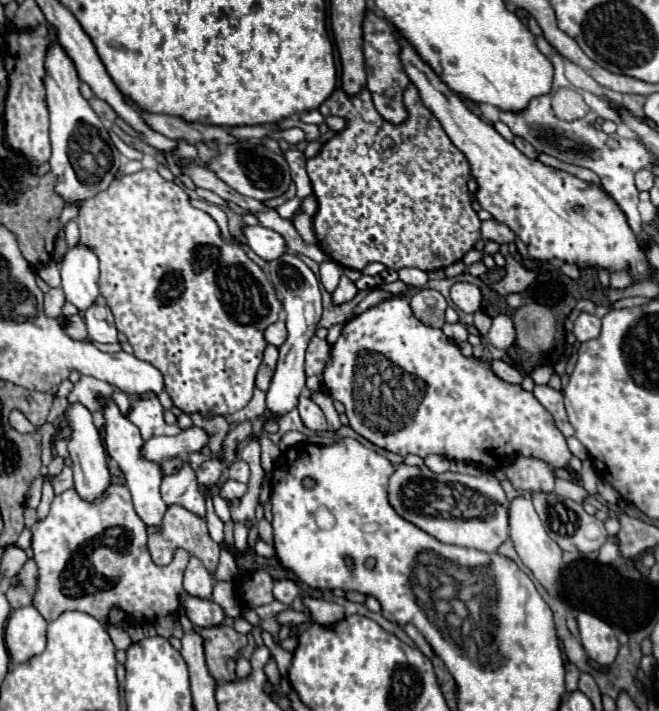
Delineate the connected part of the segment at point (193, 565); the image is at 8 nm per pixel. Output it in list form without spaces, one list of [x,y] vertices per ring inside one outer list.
[[[195,557],[189,559],[189,565],[185,569],[185,579],[183,579],[183,589],[199,599],[211,599],[213,593],[213,577],[207,573],[203,563]]]

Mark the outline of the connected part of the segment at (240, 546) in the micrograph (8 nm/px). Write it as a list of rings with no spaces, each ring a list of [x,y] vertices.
[[[241,523],[235,525],[235,549],[239,555],[247,551],[247,529]]]

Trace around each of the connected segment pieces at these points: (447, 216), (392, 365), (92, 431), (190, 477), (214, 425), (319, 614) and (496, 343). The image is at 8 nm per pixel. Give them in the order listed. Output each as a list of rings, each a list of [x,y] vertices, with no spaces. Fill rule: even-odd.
[[[413,83],[405,89],[405,109],[407,119],[393,125],[377,113],[367,87],[357,95],[347,95],[343,89],[335,89],[335,93],[319,107],[321,115],[337,115],[347,123],[343,131],[325,141],[321,151],[307,161],[307,173],[319,203],[319,211],[313,217],[317,243],[343,267],[361,271],[369,263],[383,263],[393,271],[403,267],[437,271],[461,261],[481,237],[481,221],[471,207],[467,191],[471,173],[465,155],[451,143],[439,119],[423,105]]]
[[[397,297],[381,301],[345,325],[333,347],[331,361],[325,367],[323,387],[333,399],[339,399],[345,405],[349,425],[355,433],[381,449],[399,453],[401,457],[413,453],[425,459],[427,455],[437,453],[447,459],[477,463],[489,471],[503,465],[503,461],[511,455],[539,457],[551,465],[555,477],[567,481],[575,479],[573,469],[569,467],[573,453],[569,451],[561,431],[555,427],[553,417],[535,399],[535,395],[525,391],[521,385],[499,379],[489,361],[465,357],[441,329],[423,325],[411,313],[407,299]],[[421,395],[429,395],[429,409],[423,405]]]
[[[71,403],[65,411],[67,423],[71,427],[71,439],[67,443],[71,461],[73,461],[73,479],[75,479],[75,491],[85,499],[85,501],[93,501],[97,497],[103,495],[103,491],[109,487],[111,483],[111,475],[107,469],[107,457],[105,457],[105,447],[101,443],[99,431],[93,425],[93,417],[89,413],[89,409],[81,403]]]
[[[185,463],[183,469],[177,471],[175,475],[169,475],[163,479],[161,495],[165,505],[181,505],[191,513],[205,517],[205,499],[197,489],[195,473],[189,467],[189,463]]]
[[[199,413],[191,415],[193,424],[205,429],[209,433],[209,448],[212,454],[218,454],[222,449],[222,442],[227,434],[228,422],[222,416],[215,416],[212,419],[204,419]]]
[[[301,593],[301,599],[303,599],[303,605],[309,609],[311,617],[319,625],[333,625],[333,623],[337,623],[339,619],[345,617],[343,607],[337,605],[337,603],[329,603],[325,599],[317,599],[317,597],[307,595],[307,593]]]
[[[497,315],[485,337],[485,341],[497,349],[509,349],[515,343],[515,327],[509,315]]]

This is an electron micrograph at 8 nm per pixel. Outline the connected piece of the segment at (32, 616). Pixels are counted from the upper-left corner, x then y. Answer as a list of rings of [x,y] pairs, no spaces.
[[[33,605],[13,611],[5,629],[5,643],[11,661],[19,665],[43,653],[45,633],[47,633],[47,621]]]

